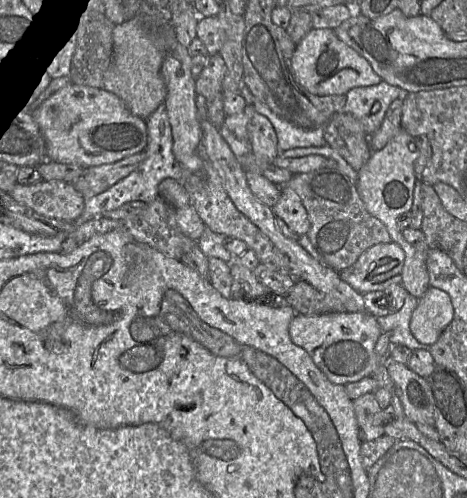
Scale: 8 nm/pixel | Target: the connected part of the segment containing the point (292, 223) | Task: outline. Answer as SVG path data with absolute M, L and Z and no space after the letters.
M280 187L280 190L280 199L272 207L272 212L281 218L288 228L298 236L306 235L310 229L310 221L300 198L286 187Z

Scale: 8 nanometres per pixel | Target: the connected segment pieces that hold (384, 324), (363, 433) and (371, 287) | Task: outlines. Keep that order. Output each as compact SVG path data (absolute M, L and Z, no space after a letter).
M407 294L403 306L396 312L377 318L382 333L389 335L392 344L402 345L410 350L424 349L430 351L431 345L420 343L410 330L410 320L417 307L418 299Z
M366 393L353 400L353 408L361 442L372 441L385 434L383 409L379 406L374 393Z
M394 242L379 243L365 250L354 264L339 271L339 277L361 294L384 291L392 284L402 283L402 269L405 259L403 249Z

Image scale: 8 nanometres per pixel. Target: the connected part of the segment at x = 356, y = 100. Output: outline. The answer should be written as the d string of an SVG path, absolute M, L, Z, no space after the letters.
M384 80L372 86L355 87L346 94L343 112L357 118L370 137L380 128L390 104L397 98L404 99L406 96L404 89Z

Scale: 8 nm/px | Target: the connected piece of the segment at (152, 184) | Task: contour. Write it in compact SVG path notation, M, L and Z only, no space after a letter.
M162 103L147 119L147 145L144 149L146 157L144 161L126 177L122 178L103 192L90 198L83 198L84 210L75 219L76 225L103 217L107 211L115 210L126 202L141 201L149 203L159 197L158 185L166 179L172 178L183 185L184 170L174 157L173 137L171 125L168 120L166 105Z

